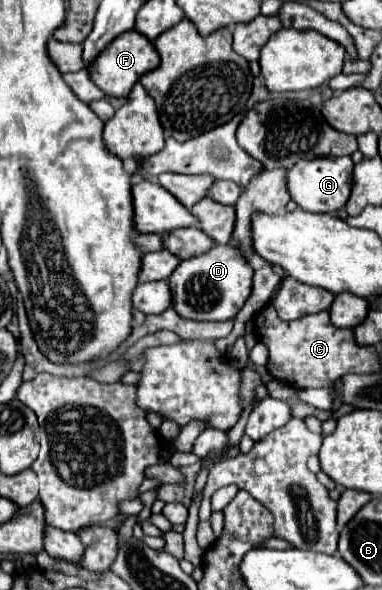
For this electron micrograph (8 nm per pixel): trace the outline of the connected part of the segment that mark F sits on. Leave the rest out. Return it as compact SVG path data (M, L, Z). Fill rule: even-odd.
M127 31L123 35L117 35L109 47L103 49L103 53L87 65L89 79L111 97L127 97L133 85L139 81L139 77L159 65L159 53L153 47L153 43L147 37L141 37L137 31Z

